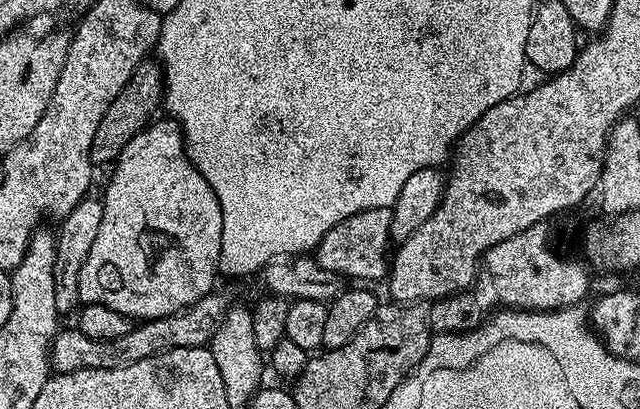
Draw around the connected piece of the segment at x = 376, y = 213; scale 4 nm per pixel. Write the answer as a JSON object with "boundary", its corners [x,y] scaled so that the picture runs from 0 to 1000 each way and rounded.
{"boundary":[[[583,511],[581,516],[563,516],[538,545],[525,545],[519,565],[508,570],[500,584],[494,611],[494,633],[503,653],[513,653],[513,663],[528,670],[536,682],[561,677],[561,689],[584,692],[605,675],[606,611],[611,606],[609,557],[613,555],[613,526],[608,511]]]}

